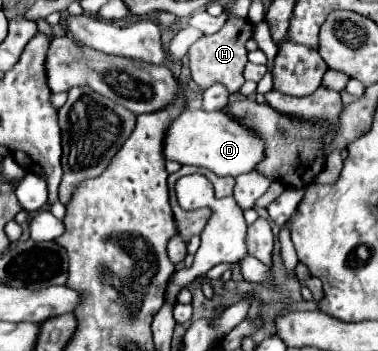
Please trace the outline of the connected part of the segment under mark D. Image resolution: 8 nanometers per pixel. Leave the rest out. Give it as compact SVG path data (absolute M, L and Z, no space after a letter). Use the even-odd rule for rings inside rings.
M183 110L179 118L165 130L165 160L179 164L201 166L217 176L239 176L251 172L263 158L263 140L251 130L245 130L229 114L205 112L205 110Z

